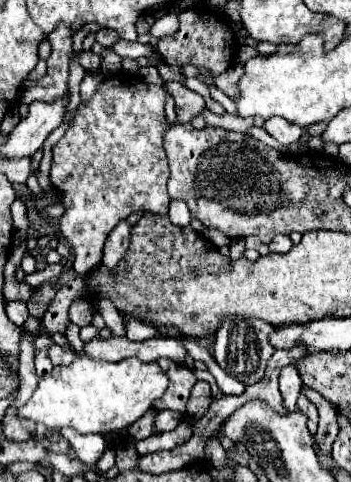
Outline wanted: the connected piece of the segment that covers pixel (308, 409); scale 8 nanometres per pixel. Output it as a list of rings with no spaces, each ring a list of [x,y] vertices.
[[[304,393],[300,395],[300,399],[298,399],[298,409],[304,413],[304,415],[308,415],[308,429],[310,429],[310,433],[316,433],[316,407],[314,407],[314,403],[310,403],[306,397],[304,397]]]

